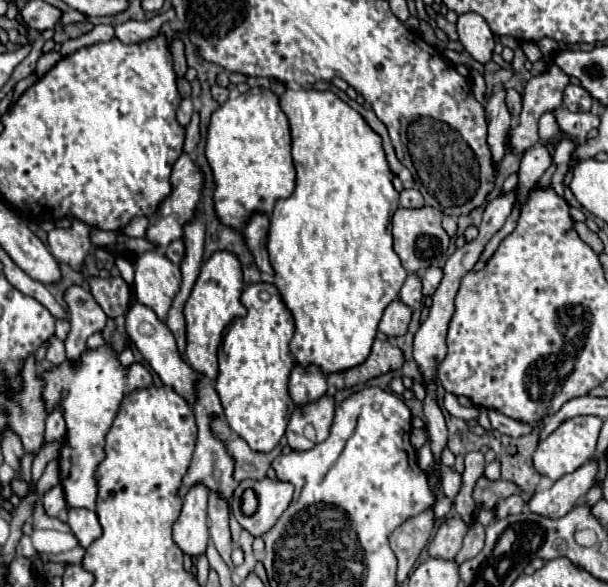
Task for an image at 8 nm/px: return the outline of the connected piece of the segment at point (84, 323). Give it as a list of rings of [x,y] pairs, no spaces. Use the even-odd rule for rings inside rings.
[[[71,285],[71,289],[65,291],[63,299],[69,307],[67,319],[71,323],[69,337],[65,339],[67,357],[77,359],[87,349],[87,337],[105,327],[107,315],[103,313],[103,309],[99,309],[99,303],[91,295],[91,291],[83,289],[81,285]]]

